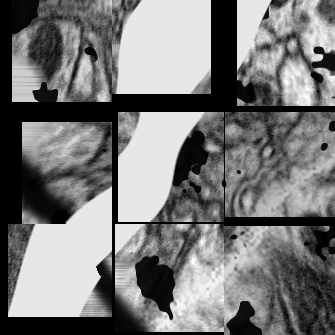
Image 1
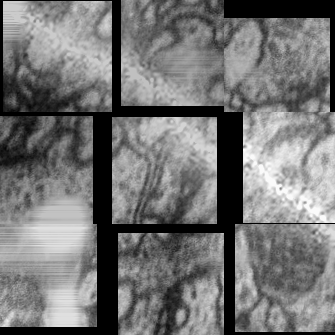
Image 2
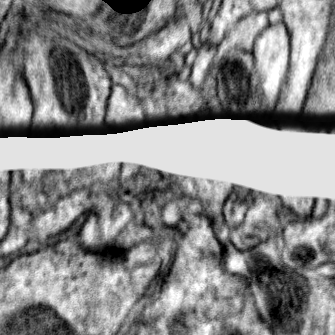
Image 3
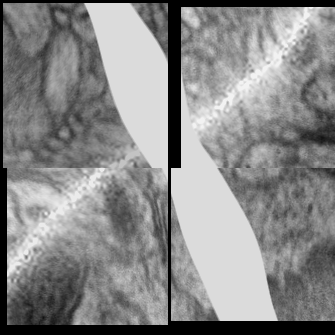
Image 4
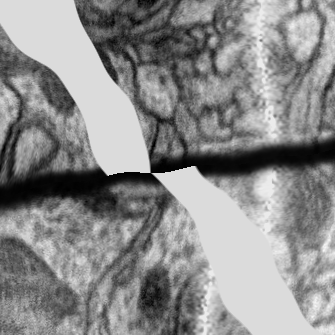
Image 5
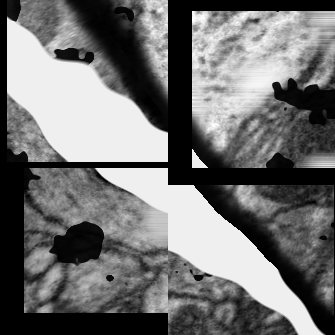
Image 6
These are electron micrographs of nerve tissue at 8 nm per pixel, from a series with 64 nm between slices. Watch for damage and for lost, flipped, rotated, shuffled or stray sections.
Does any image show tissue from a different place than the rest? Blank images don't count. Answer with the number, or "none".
6

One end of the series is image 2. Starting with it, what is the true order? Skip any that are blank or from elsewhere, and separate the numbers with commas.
2, 4, 1, 3, 5

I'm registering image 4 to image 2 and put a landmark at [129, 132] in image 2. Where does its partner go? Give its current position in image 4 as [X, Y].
[232, 162]

